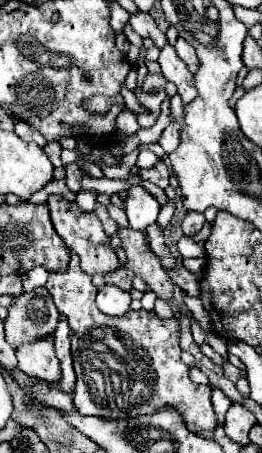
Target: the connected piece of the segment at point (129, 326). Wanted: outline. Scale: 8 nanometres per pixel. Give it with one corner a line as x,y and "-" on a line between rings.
70,253
70,263
66,271
50,271
46,289
54,297
58,311
68,319
70,325
70,341
72,341
72,359
76,371
76,389
74,389
74,405
82,415
96,415
104,419
122,419
122,417
138,417
144,413
154,413
164,405
176,407
188,423
188,429
194,433
212,433
218,427
218,419
214,413
214,405
210,401
210,385
196,385
190,379
188,367
180,361
179,325
176,319
160,319
154,311
128,311
122,317
110,319
110,315
102,315
96,307
96,287
80,269
78,255

